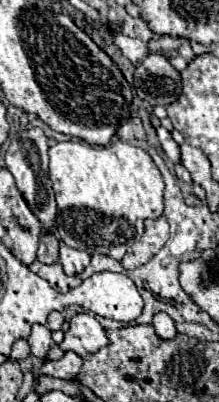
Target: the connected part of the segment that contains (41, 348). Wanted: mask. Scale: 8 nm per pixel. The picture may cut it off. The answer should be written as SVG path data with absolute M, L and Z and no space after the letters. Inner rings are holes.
M34 325L32 327L32 335L28 337L28 343L30 343L30 349L32 349L34 357L40 357L40 359L46 361L46 355L50 351L50 347L54 345L50 333L52 331L48 327L44 327L44 325Z

